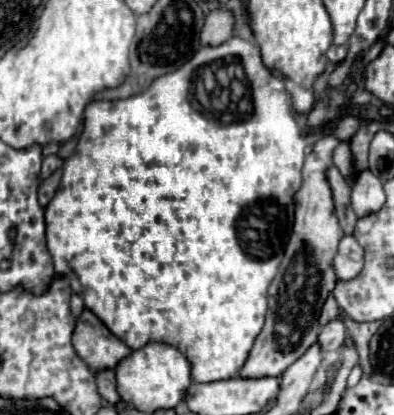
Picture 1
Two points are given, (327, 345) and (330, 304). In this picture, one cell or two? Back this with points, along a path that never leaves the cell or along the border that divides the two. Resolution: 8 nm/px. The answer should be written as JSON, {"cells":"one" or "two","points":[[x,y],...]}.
{"cells":"two","points":[[322,328],[325,327],[325,325],[327,325],[329,321],[332,321],[337,317],[341,317]]}

